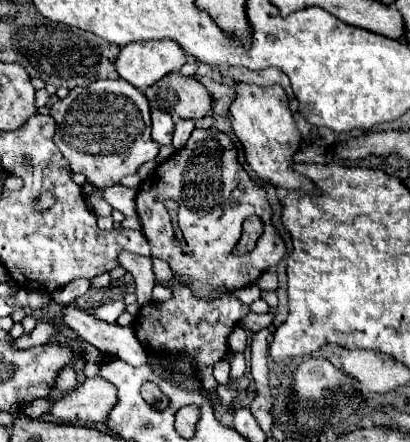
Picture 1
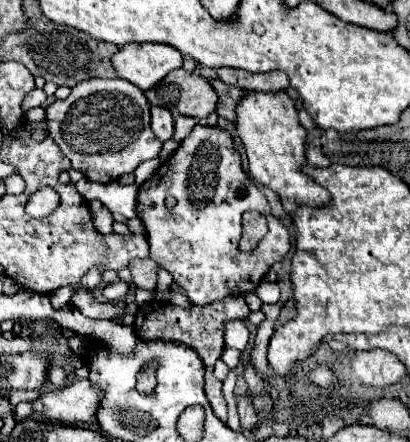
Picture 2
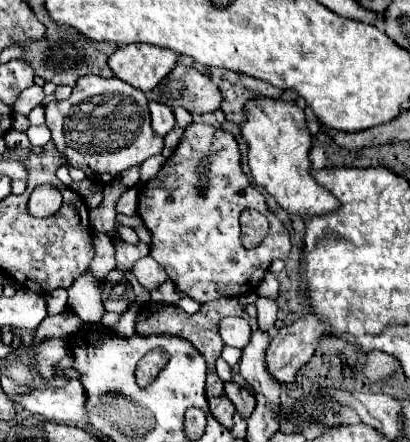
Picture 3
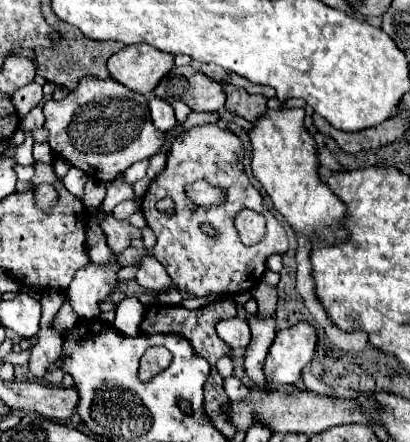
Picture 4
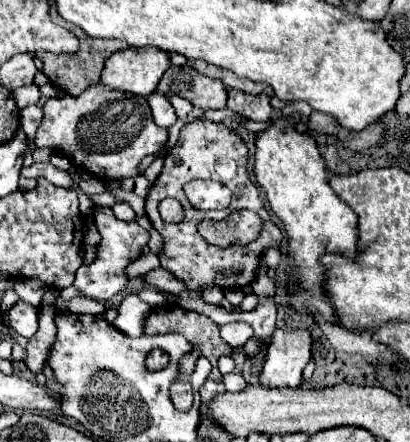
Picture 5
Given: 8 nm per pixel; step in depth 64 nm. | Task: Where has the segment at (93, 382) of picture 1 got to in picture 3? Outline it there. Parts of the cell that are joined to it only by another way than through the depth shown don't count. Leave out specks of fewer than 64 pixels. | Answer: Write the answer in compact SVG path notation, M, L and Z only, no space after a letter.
M70 380L62 388L36 388L30 394L16 396L14 402L52 422L74 424L86 418L86 398L80 380Z

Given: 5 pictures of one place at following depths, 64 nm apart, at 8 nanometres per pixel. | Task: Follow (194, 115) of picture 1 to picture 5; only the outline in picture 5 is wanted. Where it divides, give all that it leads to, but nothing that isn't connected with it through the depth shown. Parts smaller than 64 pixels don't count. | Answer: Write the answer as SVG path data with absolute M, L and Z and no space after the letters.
M170 66L156 92L162 92L164 96L178 94L192 102L192 106L202 110L218 110L226 108L226 88L220 80L212 80L200 72L196 72L190 66Z

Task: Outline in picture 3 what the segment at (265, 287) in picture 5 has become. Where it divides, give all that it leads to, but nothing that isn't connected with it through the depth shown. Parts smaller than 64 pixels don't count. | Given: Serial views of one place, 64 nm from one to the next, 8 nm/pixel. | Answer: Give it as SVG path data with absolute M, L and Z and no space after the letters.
M258 298L256 308L258 308L258 328L262 328L264 332L270 332L276 322L276 312L278 312L276 302L268 298Z

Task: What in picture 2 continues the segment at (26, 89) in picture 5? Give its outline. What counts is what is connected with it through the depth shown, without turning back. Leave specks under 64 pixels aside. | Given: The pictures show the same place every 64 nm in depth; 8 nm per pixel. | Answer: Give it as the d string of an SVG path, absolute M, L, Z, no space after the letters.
M34 88L34 90L26 96L22 108L24 108L24 110L30 110L30 108L34 108L34 106L44 106L44 102L46 102L46 94L44 94L44 90Z

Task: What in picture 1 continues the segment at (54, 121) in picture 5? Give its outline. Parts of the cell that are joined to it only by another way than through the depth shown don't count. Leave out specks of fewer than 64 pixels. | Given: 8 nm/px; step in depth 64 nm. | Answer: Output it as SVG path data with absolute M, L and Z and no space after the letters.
M96 80L86 88L74 88L70 94L52 104L50 116L56 120L54 144L68 160L74 174L84 174L96 188L110 188L124 176L138 172L144 162L158 156L160 146L150 138L150 106L146 96L126 80Z

